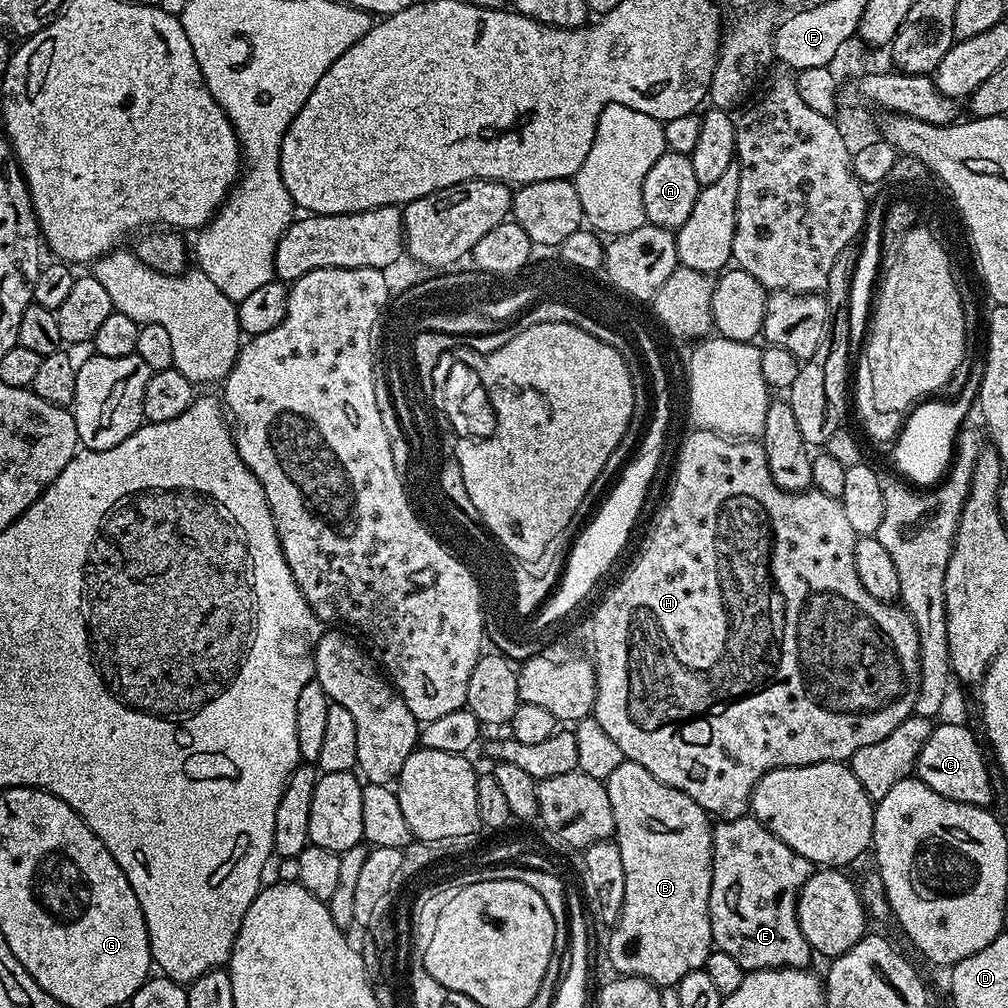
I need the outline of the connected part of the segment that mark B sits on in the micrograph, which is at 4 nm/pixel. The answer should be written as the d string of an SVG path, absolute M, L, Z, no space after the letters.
M624 760L616 770L607 778L606 787L610 794L610 806L614 810L614 826L616 827L614 839L622 854L622 870L626 870L626 898L620 911L620 917L616 923L611 925L608 936L608 960L617 969L621 976L641 976L646 978L651 984L657 986L675 986L680 980L691 972L698 972L703 969L704 963L708 960L708 955L714 951L712 943L712 927L710 926L710 882L712 881L712 830L713 821L709 812L694 798L682 794L682 790L674 790L670 786L663 784L650 770L638 766L633 760Z

